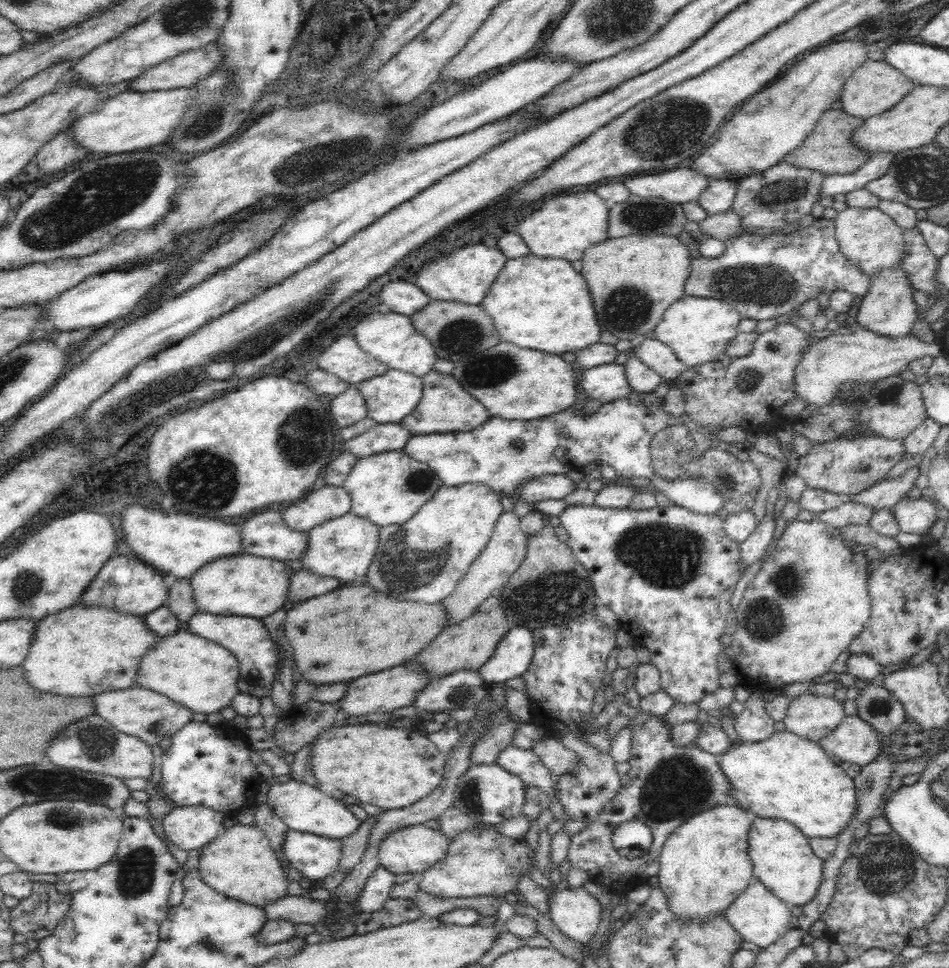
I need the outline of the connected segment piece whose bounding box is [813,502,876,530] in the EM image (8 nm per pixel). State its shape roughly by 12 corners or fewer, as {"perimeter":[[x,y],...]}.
{"perimeter":[[844,502],[815,513],[836,530],[867,525],[875,512],[862,504]]}

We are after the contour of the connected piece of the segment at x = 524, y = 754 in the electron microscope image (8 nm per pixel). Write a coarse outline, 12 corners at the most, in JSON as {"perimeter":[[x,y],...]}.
{"perimeter":[[510,745],[494,764],[554,796],[555,779],[530,749]]}

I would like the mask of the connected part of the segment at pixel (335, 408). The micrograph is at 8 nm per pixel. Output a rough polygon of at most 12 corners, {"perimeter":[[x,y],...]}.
{"perimeter":[[348,388],[330,402],[339,428],[366,418],[366,401]]}

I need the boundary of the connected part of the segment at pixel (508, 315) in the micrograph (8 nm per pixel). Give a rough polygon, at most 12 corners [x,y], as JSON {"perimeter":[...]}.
{"perimeter":[[506,260],[480,306],[502,340],[558,355],[598,342],[571,261]]}

